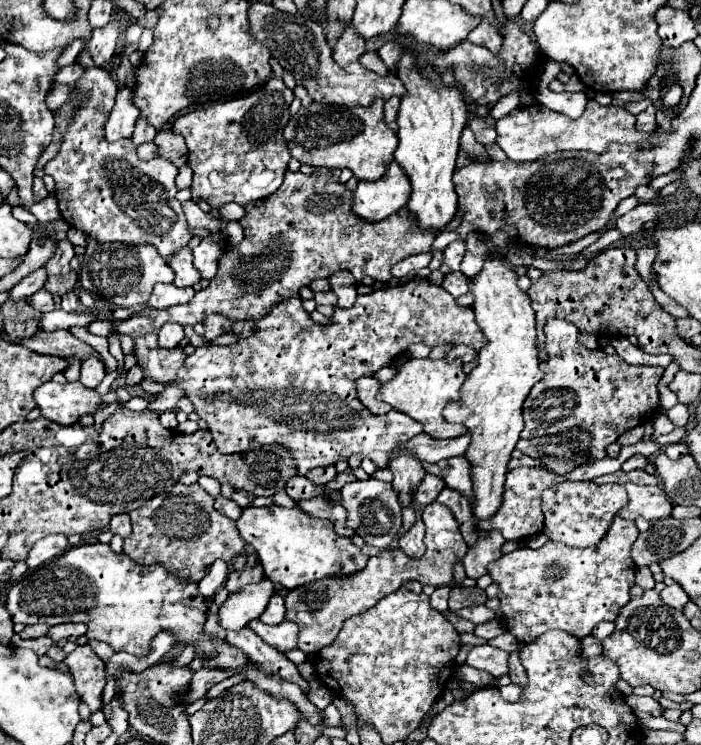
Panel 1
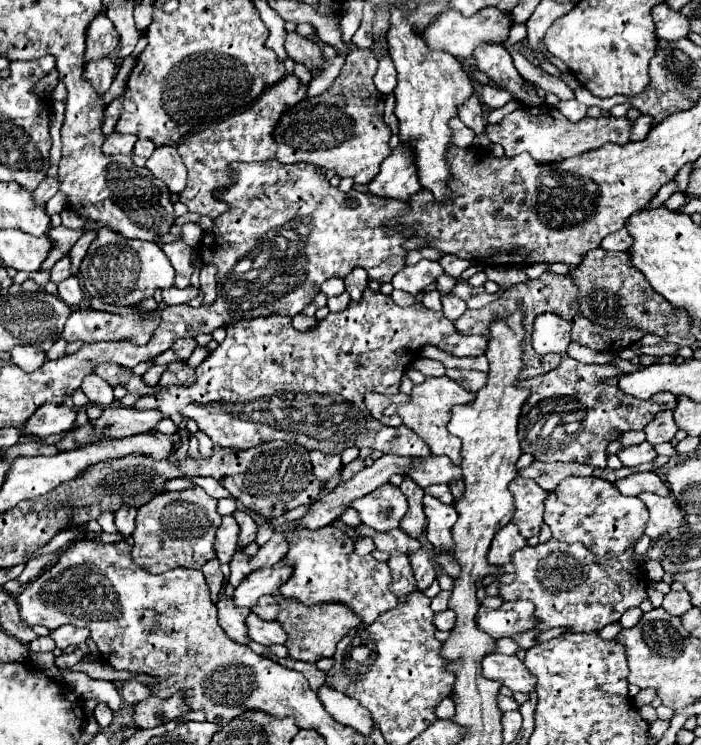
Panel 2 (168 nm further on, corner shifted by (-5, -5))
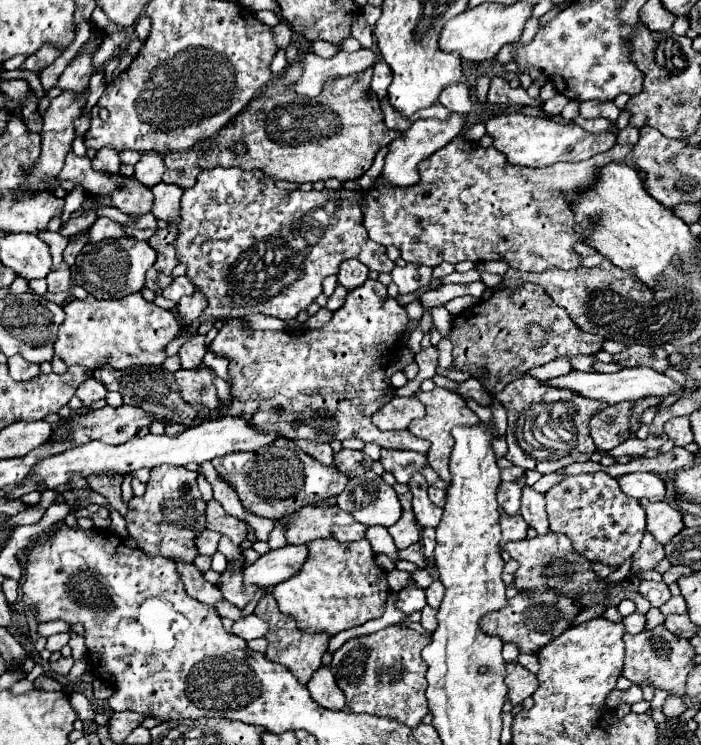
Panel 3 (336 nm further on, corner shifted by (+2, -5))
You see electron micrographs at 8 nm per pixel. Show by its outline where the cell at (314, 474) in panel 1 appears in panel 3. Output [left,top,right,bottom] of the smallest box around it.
[296,440,332,466]

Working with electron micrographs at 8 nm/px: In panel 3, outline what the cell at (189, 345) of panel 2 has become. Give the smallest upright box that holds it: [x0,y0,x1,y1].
[178,334,206,368]

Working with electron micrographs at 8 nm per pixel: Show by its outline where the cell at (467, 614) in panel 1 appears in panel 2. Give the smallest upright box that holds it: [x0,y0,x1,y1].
[477,600,537,638]

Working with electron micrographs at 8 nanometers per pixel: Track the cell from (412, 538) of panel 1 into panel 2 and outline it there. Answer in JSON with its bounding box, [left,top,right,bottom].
[409,548,437,592]

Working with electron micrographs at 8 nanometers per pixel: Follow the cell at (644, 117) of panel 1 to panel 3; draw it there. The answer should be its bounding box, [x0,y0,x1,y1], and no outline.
[618,126,638,144]

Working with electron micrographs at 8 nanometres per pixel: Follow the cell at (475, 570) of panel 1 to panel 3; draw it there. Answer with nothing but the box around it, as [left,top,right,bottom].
[500,512,526,546]

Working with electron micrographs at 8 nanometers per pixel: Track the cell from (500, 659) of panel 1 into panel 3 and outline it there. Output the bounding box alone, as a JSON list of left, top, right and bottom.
[506,662,538,704]

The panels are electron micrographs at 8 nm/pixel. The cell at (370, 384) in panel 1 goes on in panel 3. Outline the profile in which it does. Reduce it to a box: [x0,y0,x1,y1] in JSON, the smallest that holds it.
[372,396,424,430]

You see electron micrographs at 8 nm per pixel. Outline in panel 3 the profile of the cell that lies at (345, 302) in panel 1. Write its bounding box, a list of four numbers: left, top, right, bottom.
[338,260,368,290]

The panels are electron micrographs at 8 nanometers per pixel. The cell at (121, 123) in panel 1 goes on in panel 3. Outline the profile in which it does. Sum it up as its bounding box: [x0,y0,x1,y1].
[92,146,120,172]

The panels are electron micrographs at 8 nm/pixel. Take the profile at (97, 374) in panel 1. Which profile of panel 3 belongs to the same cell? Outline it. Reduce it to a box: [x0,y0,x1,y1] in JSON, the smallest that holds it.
[76,378,108,408]

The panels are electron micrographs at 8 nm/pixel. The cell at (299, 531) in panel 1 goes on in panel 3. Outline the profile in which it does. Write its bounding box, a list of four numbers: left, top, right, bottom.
[272,538,390,636]

